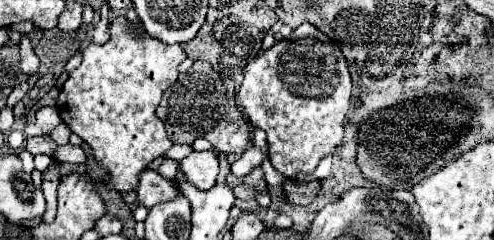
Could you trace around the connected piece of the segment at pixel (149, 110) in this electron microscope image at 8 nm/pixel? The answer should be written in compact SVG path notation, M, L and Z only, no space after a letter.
M123 17L115 19L111 23L111 41L105 45L89 45L83 51L83 63L75 71L71 71L57 99L61 119L75 135L89 143L97 163L109 173L107 185L117 191L135 191L137 175L173 145L171 139L167 139L165 125L155 115L155 109L159 107L165 89L177 81L177 65L185 59L185 51L181 45L167 45L149 35L135 37L127 25L129 23Z

